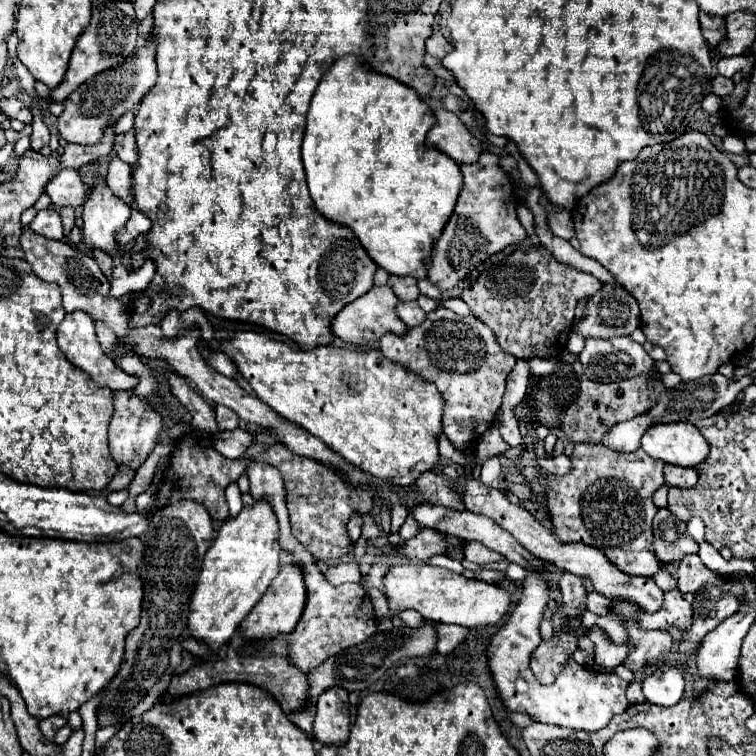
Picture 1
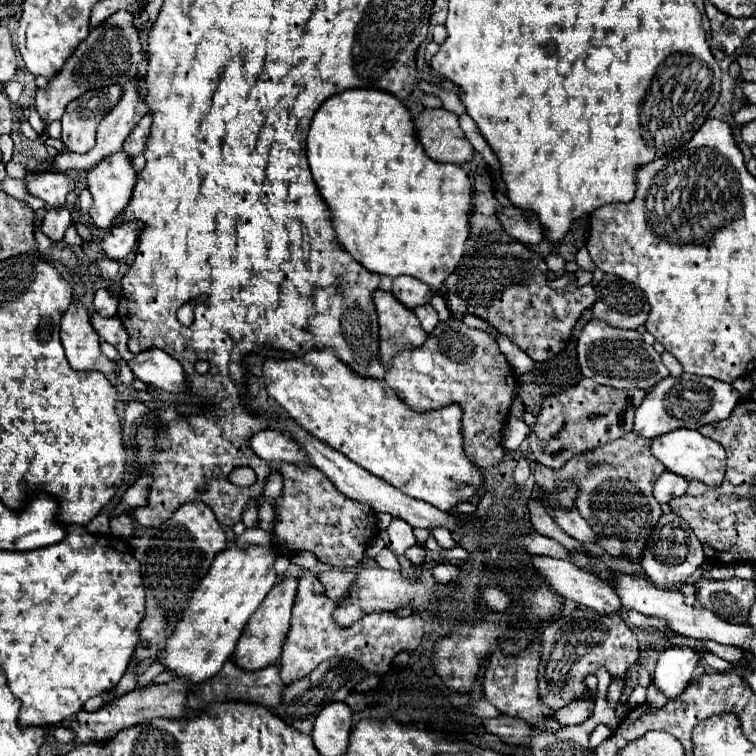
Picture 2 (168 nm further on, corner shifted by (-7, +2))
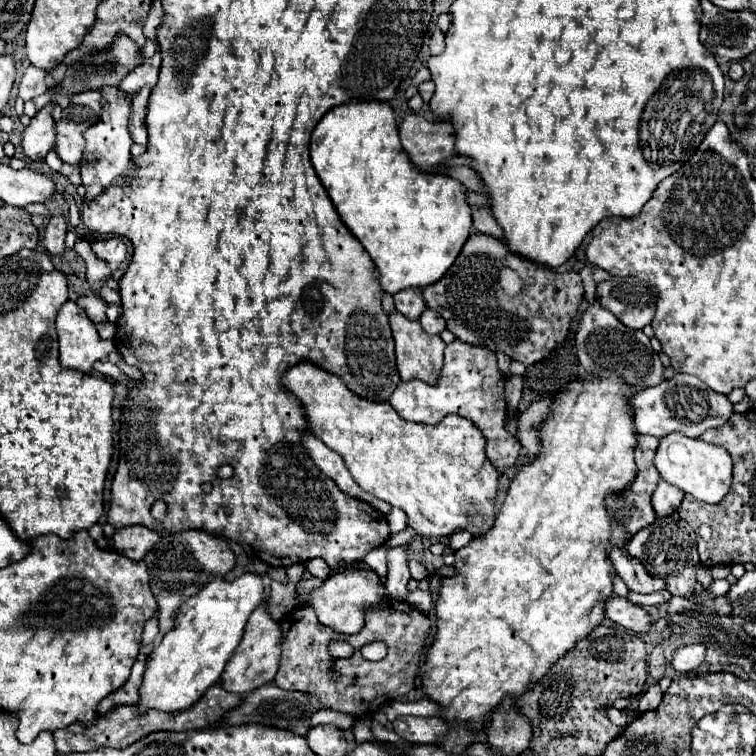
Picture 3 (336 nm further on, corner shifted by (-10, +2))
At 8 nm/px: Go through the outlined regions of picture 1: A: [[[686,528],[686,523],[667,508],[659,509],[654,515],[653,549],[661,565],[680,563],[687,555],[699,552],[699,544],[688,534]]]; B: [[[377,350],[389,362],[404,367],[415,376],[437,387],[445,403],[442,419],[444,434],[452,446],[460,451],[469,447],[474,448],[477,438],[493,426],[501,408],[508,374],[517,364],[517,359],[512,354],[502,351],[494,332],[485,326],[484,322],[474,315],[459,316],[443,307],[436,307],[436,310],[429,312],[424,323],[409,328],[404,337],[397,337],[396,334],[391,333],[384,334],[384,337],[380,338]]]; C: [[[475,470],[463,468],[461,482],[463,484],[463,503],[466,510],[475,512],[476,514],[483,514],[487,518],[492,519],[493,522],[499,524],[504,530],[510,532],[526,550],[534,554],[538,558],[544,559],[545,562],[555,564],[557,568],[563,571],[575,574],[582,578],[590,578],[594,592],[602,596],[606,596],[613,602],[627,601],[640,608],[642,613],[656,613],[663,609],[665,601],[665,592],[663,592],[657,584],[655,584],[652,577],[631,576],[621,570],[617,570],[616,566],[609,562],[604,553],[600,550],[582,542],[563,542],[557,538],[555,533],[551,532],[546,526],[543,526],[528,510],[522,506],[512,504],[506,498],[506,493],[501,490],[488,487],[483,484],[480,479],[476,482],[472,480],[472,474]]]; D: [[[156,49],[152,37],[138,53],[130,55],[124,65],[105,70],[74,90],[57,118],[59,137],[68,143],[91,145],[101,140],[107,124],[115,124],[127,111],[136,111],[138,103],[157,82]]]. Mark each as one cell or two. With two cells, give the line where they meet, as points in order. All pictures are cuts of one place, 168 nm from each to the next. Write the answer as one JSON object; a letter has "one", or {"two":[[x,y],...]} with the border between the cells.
{"A":"one","B":"one","C":"one","D":"one"}

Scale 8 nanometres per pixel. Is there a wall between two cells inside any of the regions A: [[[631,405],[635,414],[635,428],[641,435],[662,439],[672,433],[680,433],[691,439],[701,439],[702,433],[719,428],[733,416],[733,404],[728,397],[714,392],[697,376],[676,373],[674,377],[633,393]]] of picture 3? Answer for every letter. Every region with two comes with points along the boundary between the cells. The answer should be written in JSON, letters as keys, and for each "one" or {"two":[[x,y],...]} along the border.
{"A":"one"}

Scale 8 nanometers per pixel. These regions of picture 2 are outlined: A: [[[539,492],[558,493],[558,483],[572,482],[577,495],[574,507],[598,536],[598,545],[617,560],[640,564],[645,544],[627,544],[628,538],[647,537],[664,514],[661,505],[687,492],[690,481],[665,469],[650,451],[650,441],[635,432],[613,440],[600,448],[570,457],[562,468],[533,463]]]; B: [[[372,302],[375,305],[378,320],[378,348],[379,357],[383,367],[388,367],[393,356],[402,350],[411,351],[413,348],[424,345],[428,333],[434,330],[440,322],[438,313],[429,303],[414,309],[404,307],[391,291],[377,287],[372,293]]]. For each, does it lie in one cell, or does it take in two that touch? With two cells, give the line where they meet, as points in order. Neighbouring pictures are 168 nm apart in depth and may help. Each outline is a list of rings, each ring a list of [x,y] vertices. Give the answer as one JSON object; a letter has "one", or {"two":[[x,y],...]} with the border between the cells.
{"A":{"two":[[666,469],[654,481],[652,487],[652,495],[661,504]]},"B":{"two":[[413,309],[412,311],[418,319],[420,326],[427,333]]}}

